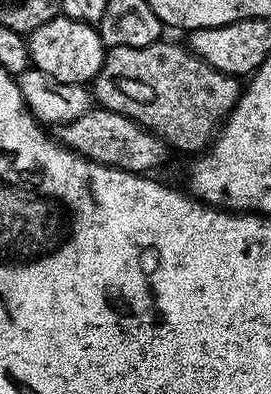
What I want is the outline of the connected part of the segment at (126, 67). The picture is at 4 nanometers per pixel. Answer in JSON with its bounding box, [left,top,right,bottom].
[90,38,242,154]

